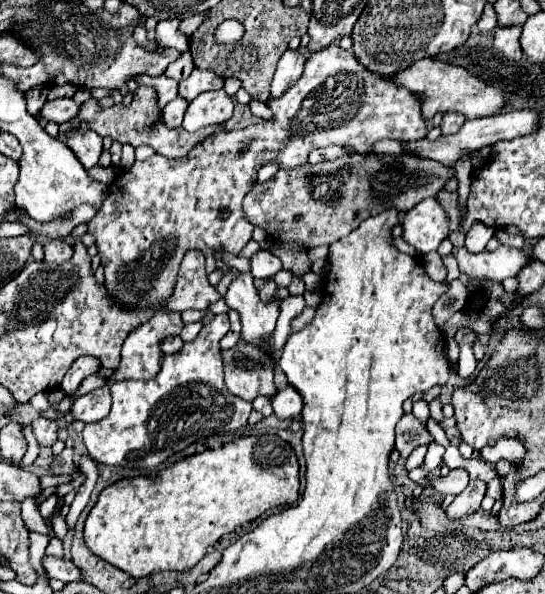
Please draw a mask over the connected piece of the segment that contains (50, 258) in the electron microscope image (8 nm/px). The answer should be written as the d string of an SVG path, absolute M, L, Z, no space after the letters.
M49 240L45 244L45 262L67 262L73 256L73 246L67 240Z

